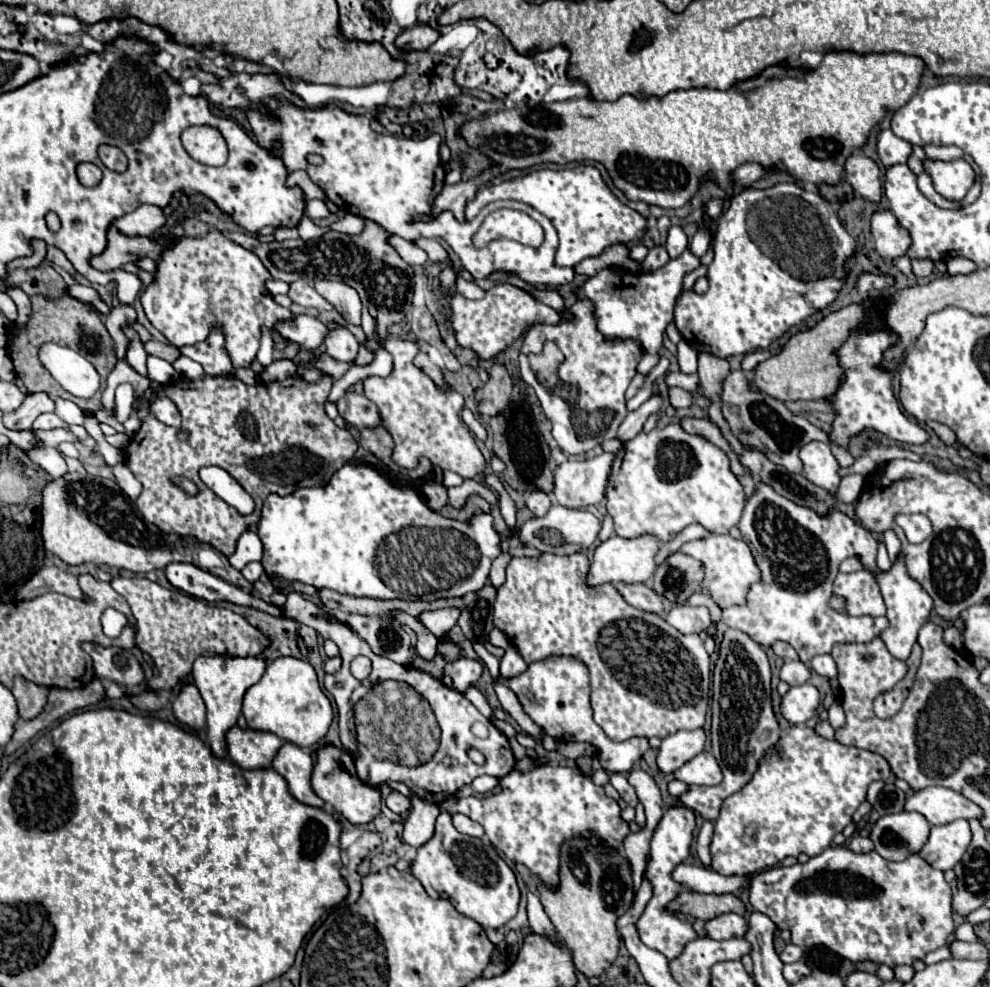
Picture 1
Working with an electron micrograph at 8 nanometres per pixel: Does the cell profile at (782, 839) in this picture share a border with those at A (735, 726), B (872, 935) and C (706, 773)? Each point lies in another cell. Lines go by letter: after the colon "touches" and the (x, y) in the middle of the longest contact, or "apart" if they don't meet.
A: touches (750, 778)
B: touches (729, 874)
C: apart

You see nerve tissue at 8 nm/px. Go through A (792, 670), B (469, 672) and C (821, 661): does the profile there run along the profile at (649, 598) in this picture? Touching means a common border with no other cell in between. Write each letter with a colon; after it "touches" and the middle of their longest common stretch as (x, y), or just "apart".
A: apart
B: apart
C: apart

